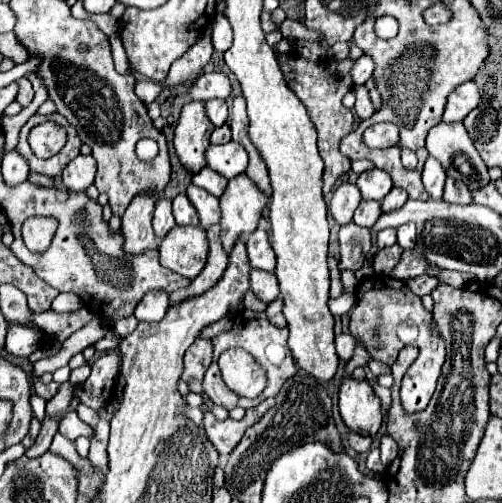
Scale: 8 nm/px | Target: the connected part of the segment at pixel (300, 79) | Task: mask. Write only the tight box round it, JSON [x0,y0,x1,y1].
[275,51,353,193]

